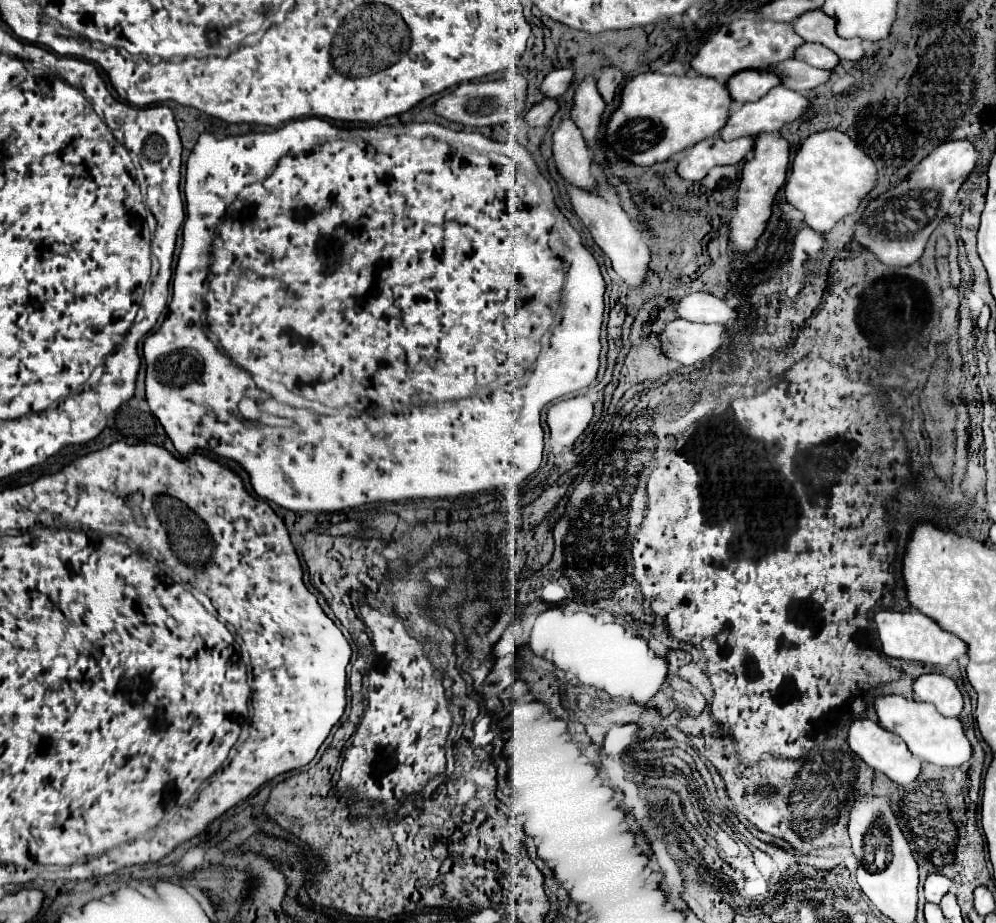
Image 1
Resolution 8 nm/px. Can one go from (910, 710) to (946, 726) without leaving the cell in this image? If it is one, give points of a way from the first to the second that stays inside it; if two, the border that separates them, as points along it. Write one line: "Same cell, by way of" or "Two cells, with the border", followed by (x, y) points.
Same cell, by way of (925, 727)

